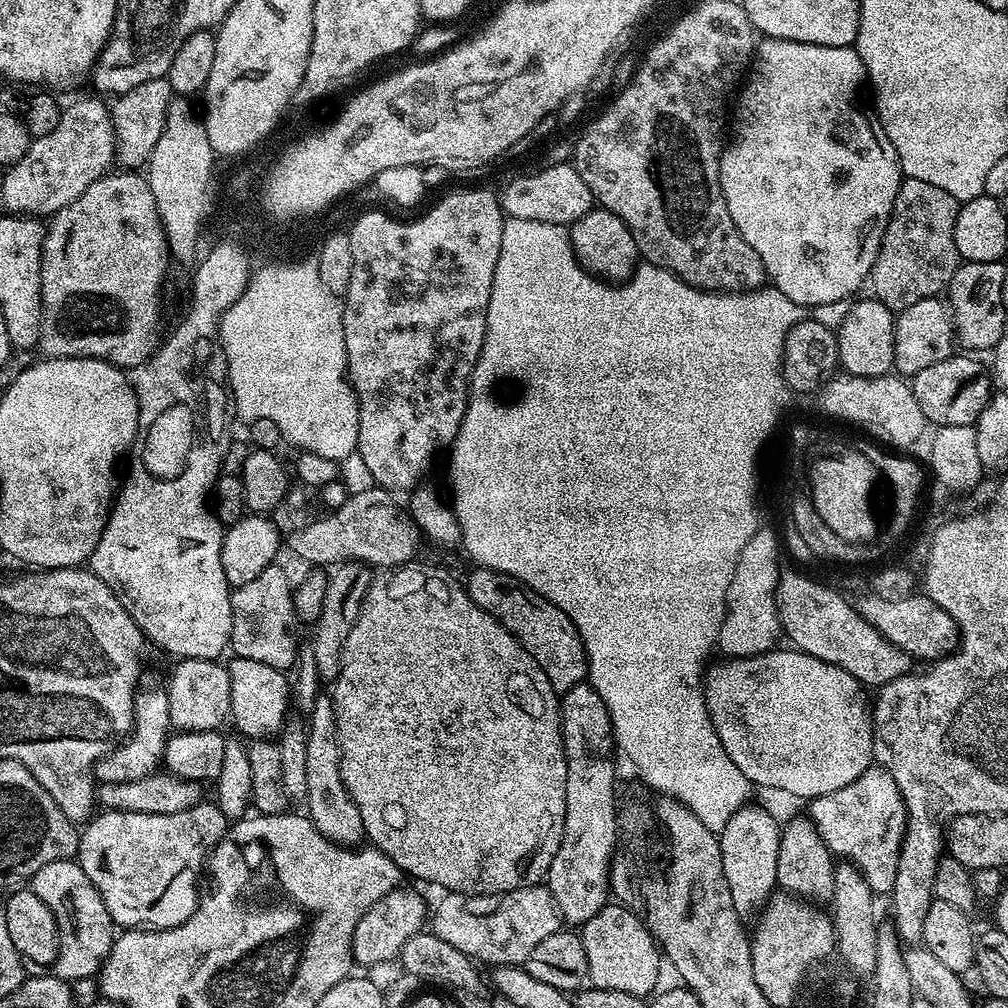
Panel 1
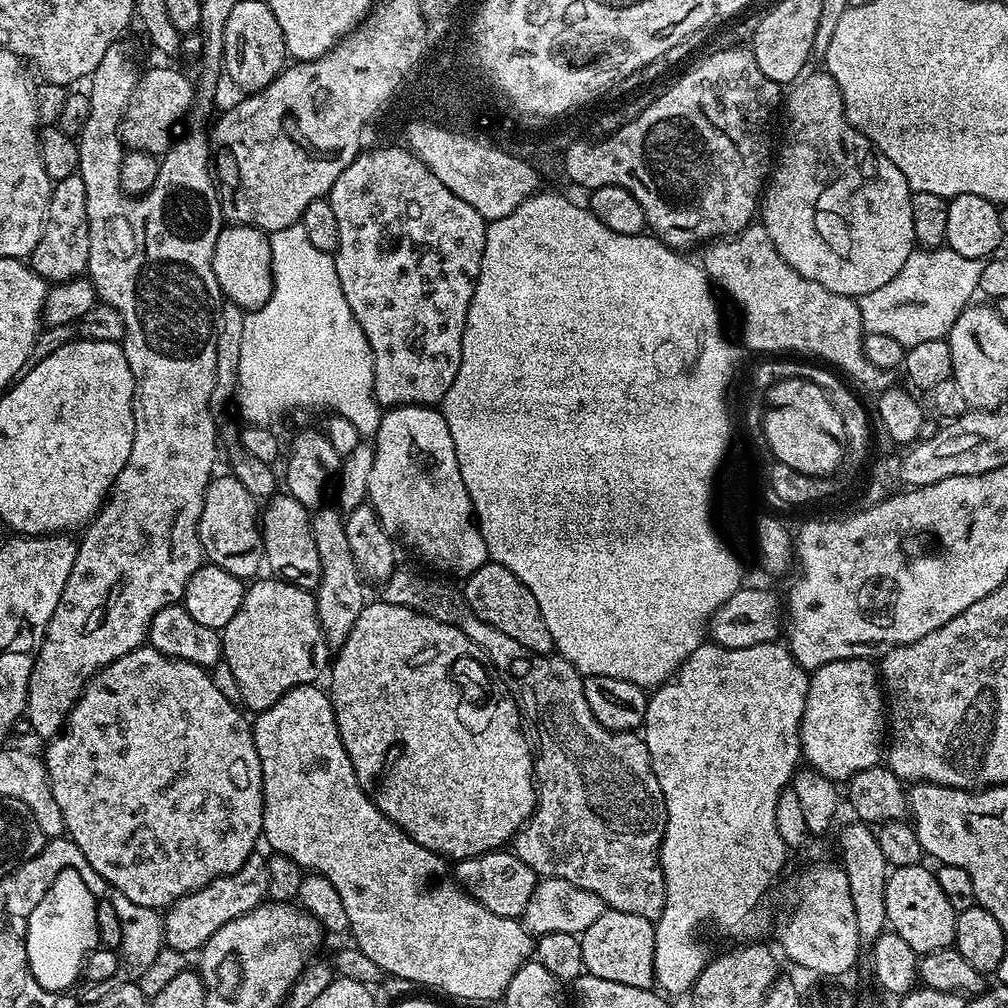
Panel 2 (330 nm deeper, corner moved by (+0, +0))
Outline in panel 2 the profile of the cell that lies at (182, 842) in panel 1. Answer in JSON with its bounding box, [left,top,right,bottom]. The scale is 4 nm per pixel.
[163,854,269,954]

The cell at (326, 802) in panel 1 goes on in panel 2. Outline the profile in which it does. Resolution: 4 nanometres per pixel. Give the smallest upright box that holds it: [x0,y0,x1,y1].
[310,506,366,650]

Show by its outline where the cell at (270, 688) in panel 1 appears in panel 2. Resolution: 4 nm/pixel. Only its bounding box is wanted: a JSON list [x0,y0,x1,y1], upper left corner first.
[251,684,534,1000]

